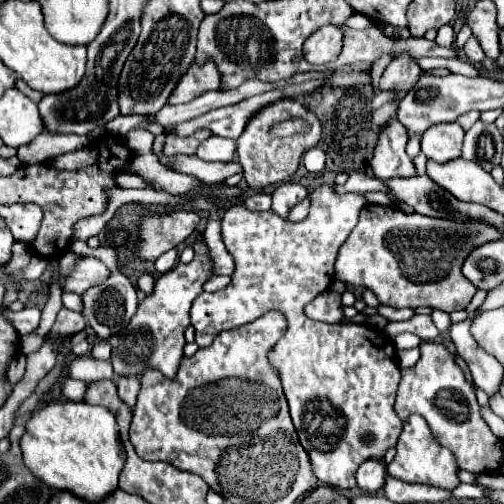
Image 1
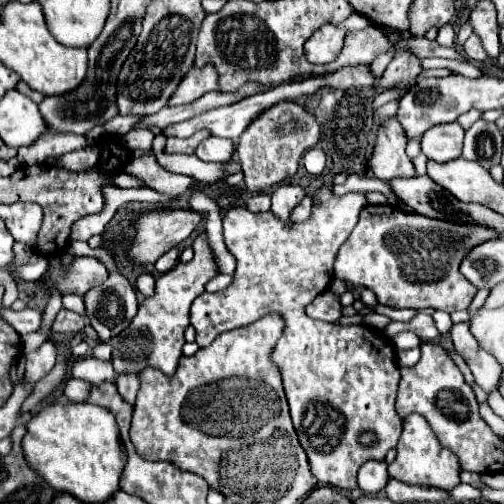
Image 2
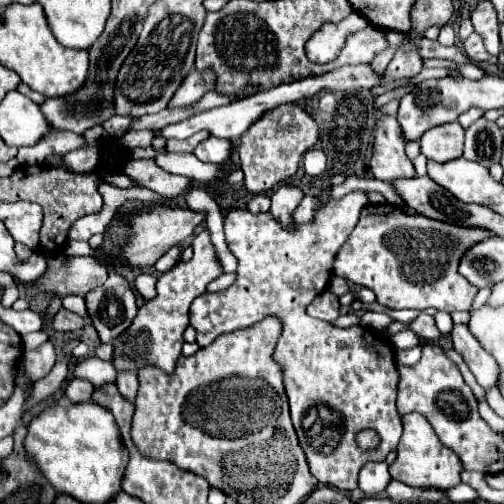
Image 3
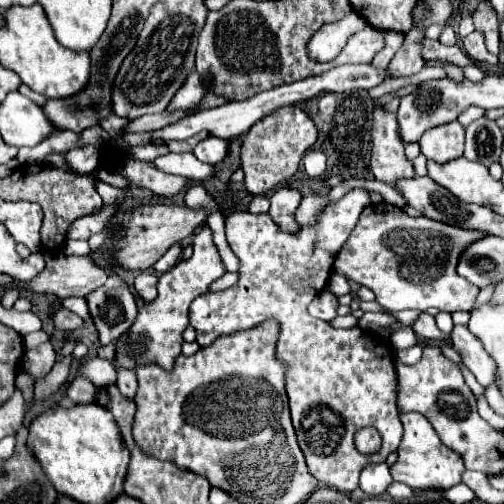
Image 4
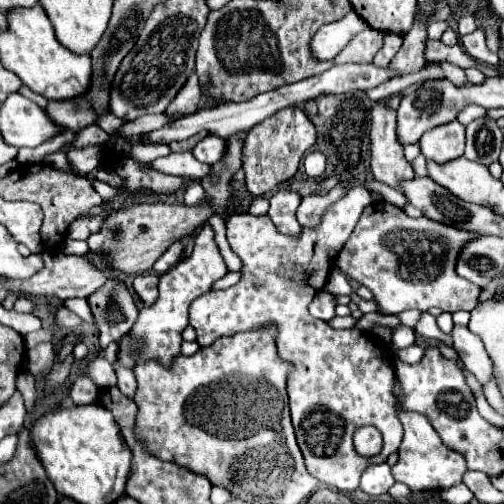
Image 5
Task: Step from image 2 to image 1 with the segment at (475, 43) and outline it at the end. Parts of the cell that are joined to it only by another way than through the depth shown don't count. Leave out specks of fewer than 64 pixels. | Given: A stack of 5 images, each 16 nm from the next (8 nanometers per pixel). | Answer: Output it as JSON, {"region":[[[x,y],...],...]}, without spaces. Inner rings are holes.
{"region":[[[472,36],[468,42],[466,42],[466,46],[464,46],[464,56],[468,58],[468,62],[480,62],[480,60],[484,60],[484,52],[482,52],[482,48],[478,46],[478,40]]]}

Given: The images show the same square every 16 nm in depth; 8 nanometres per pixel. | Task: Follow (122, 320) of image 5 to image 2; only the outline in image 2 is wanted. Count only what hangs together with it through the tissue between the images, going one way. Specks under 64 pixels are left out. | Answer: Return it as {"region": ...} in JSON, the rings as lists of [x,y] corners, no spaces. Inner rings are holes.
{"region":[[[112,272],[110,278],[90,288],[84,294],[86,318],[98,336],[108,342],[112,336],[120,334],[132,320],[138,308],[136,290],[120,272]]]}

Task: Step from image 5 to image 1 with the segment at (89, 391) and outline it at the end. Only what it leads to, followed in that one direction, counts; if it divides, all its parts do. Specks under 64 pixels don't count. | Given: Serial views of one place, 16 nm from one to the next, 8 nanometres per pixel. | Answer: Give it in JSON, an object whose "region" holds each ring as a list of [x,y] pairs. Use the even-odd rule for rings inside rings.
{"region":[[[64,378],[60,382],[60,390],[62,394],[68,398],[68,400],[82,400],[84,398],[84,390],[86,390],[86,384],[80,382],[80,380],[74,380],[74,378]]]}

